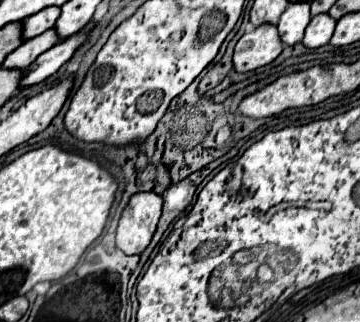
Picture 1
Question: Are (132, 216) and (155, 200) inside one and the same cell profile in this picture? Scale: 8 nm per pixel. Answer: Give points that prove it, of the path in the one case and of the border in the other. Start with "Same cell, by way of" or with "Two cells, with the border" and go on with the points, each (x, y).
Same cell, by way of (146, 208)

